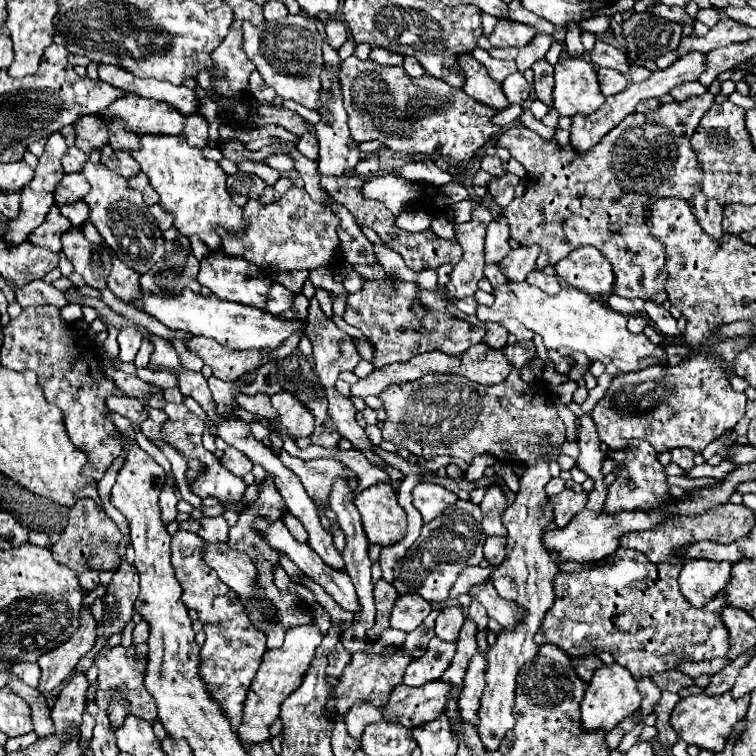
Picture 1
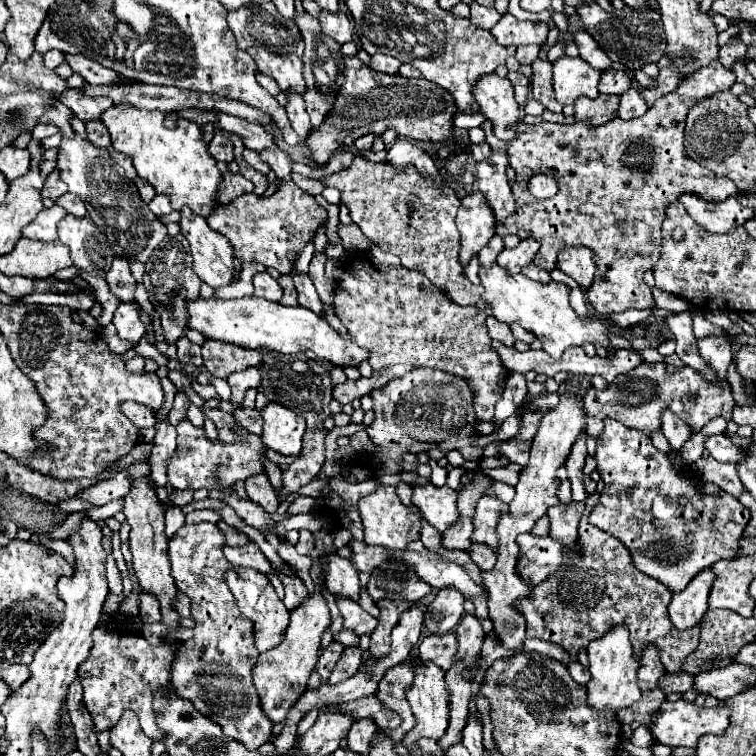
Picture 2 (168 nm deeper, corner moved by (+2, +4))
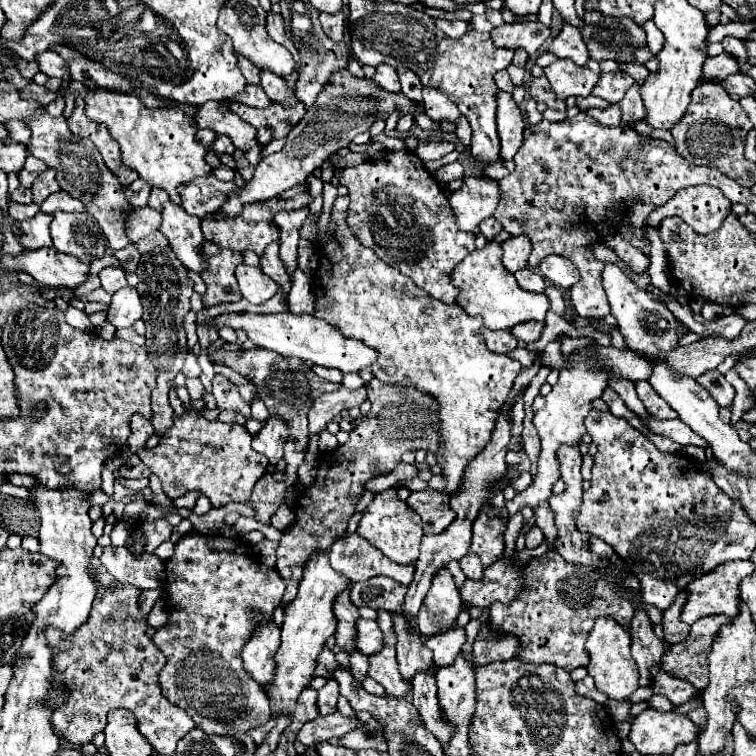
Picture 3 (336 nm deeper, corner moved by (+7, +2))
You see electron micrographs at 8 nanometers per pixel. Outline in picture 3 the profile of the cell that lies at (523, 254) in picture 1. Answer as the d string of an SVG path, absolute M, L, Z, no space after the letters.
M517 235L501 243L503 247L503 265L509 273L515 273L523 267L527 267L527 259L531 255L531 241L527 235Z

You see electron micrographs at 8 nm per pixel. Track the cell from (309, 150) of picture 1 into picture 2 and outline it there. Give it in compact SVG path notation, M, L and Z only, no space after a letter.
M284 91L284 93L286 93L286 97L288 97L286 115L288 115L288 119L290 119L290 125L292 125L292 129L298 133L300 139L306 139L312 125L310 125L310 117L308 117L308 113L306 113L304 99L302 99L302 95L292 93L292 91Z

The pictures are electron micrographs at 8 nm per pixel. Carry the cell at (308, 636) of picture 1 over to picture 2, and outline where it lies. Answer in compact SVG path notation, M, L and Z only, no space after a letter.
M322 573L322 583L316 585L316 591L308 595L298 607L290 611L290 625L286 629L286 635L282 643L266 653L260 653L258 663L252 671L254 677L254 687L260 693L262 709L266 715L272 719L272 723L282 723L290 711L290 707L298 701L298 697L306 691L310 673L314 671L318 663L318 649L320 649L320 639L322 633L330 627L330 609L326 605L326 599L322 595L322 585L324 585L324 573Z

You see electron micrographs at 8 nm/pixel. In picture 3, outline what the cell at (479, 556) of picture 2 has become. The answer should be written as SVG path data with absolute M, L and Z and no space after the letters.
M467 553L461 561L461 569L469 579L481 579L483 577L483 565L481 559L475 553Z

